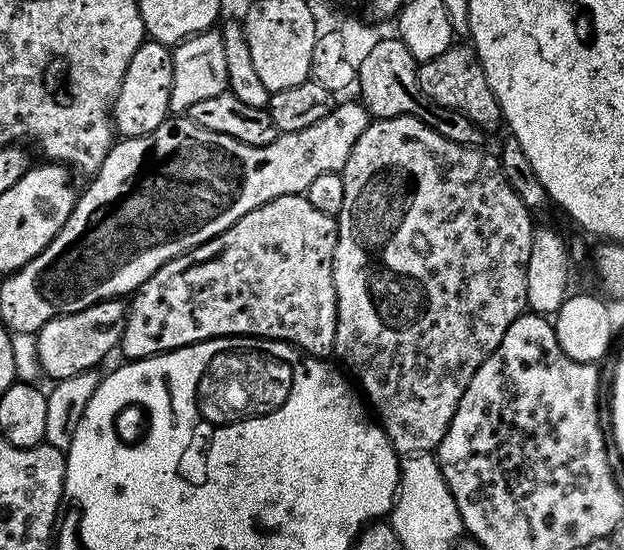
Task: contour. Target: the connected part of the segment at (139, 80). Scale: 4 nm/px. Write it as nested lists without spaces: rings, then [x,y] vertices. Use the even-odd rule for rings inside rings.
[[[145,40],[133,54],[125,70],[123,83],[115,98],[113,126],[124,138],[136,138],[153,132],[171,114],[169,88],[173,88],[173,60],[171,50],[160,42]]]

